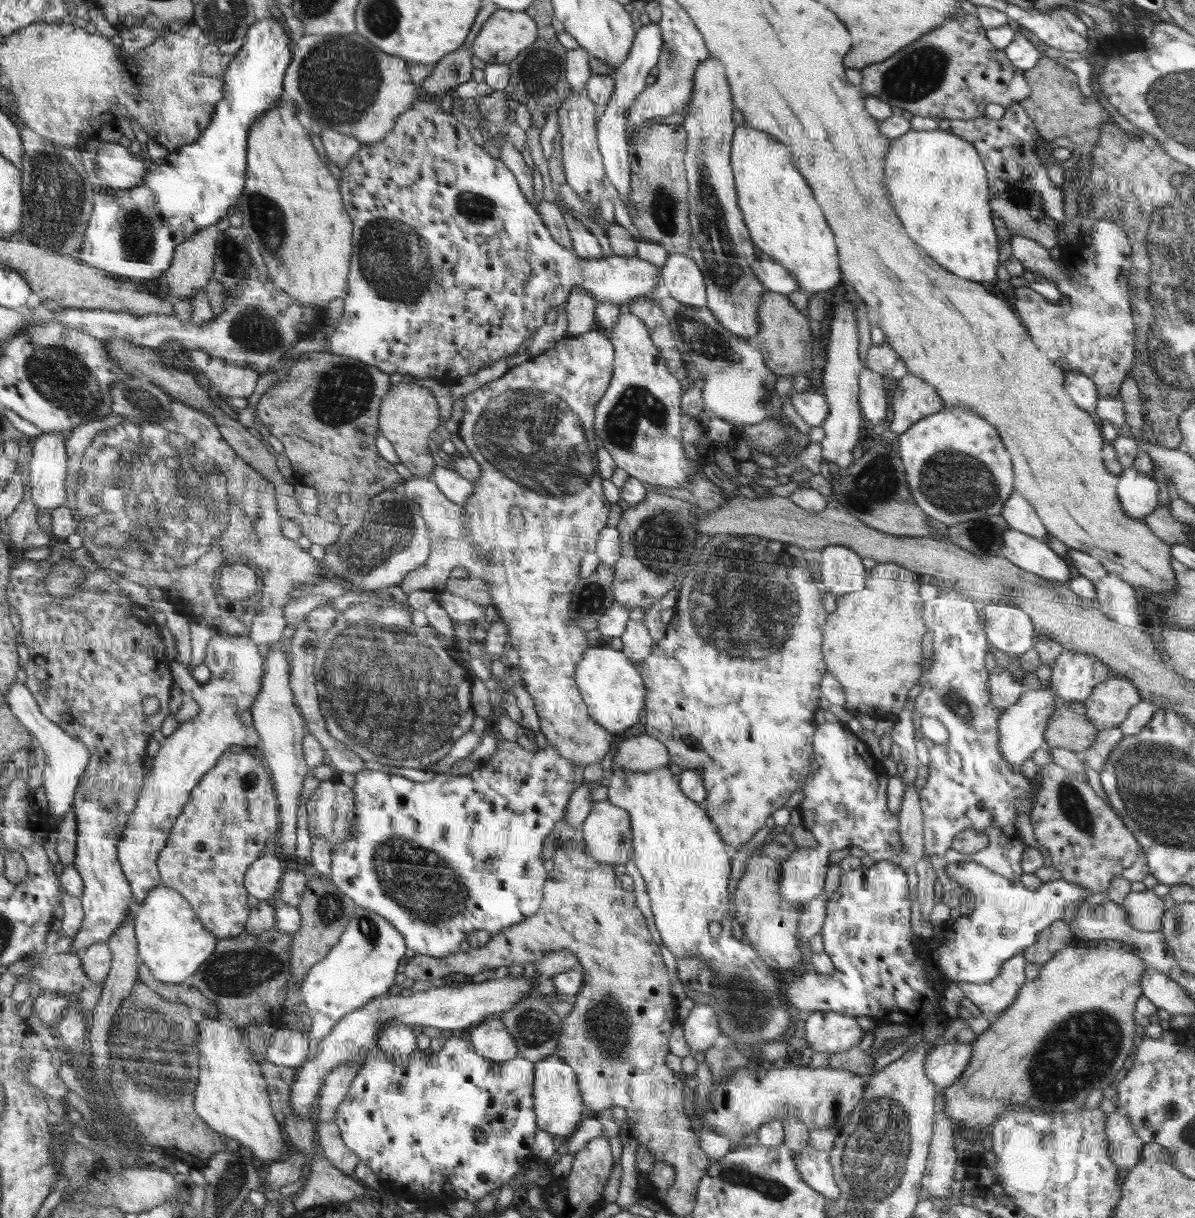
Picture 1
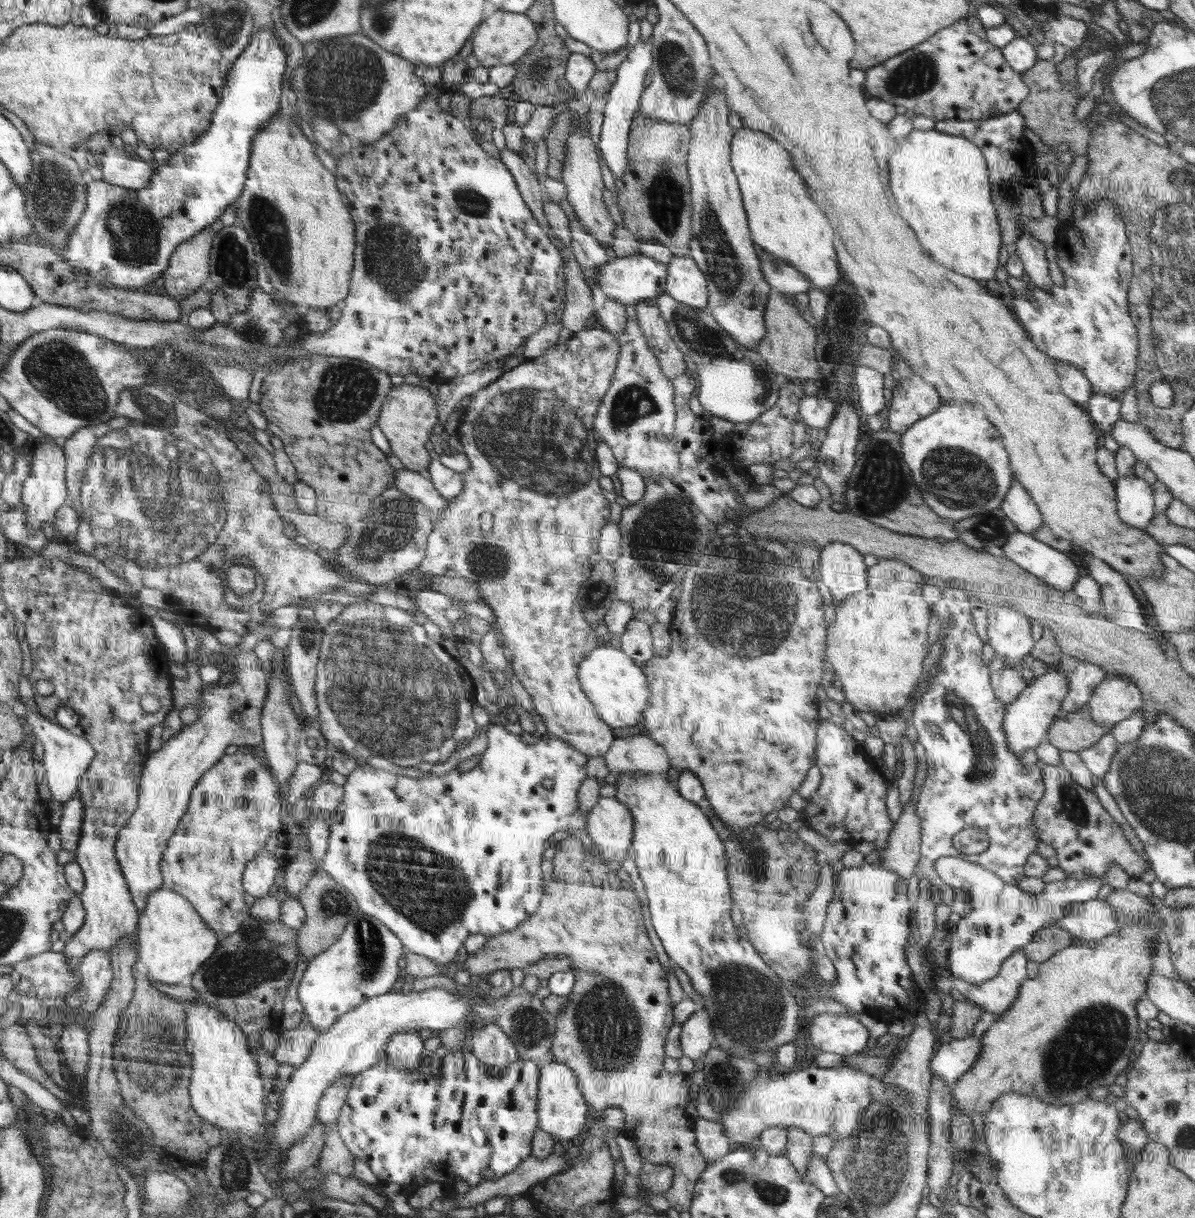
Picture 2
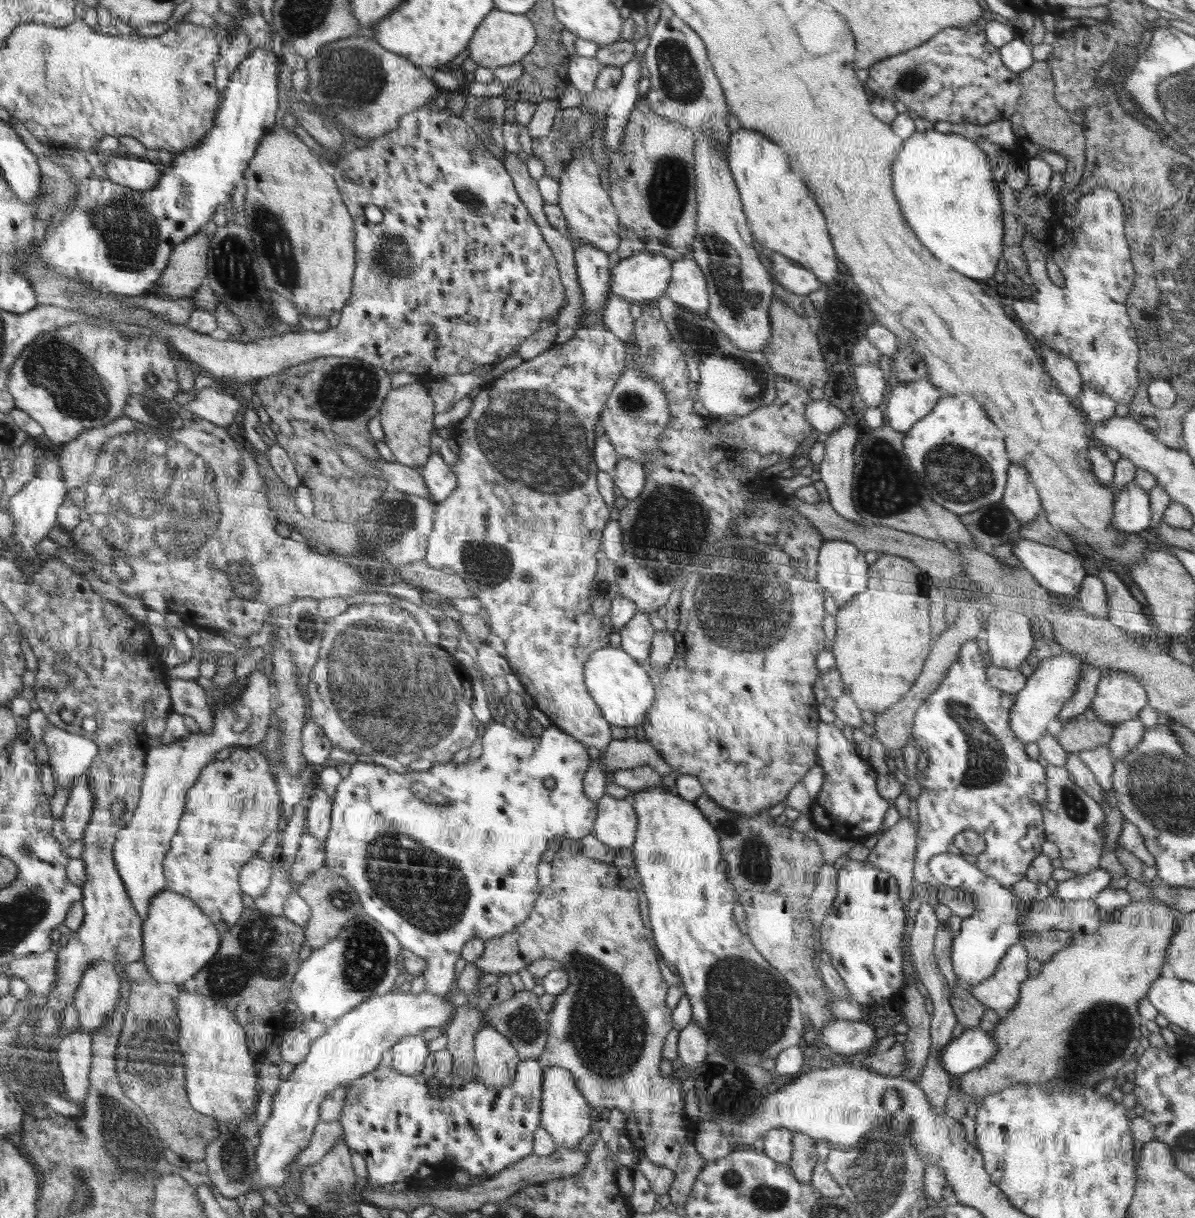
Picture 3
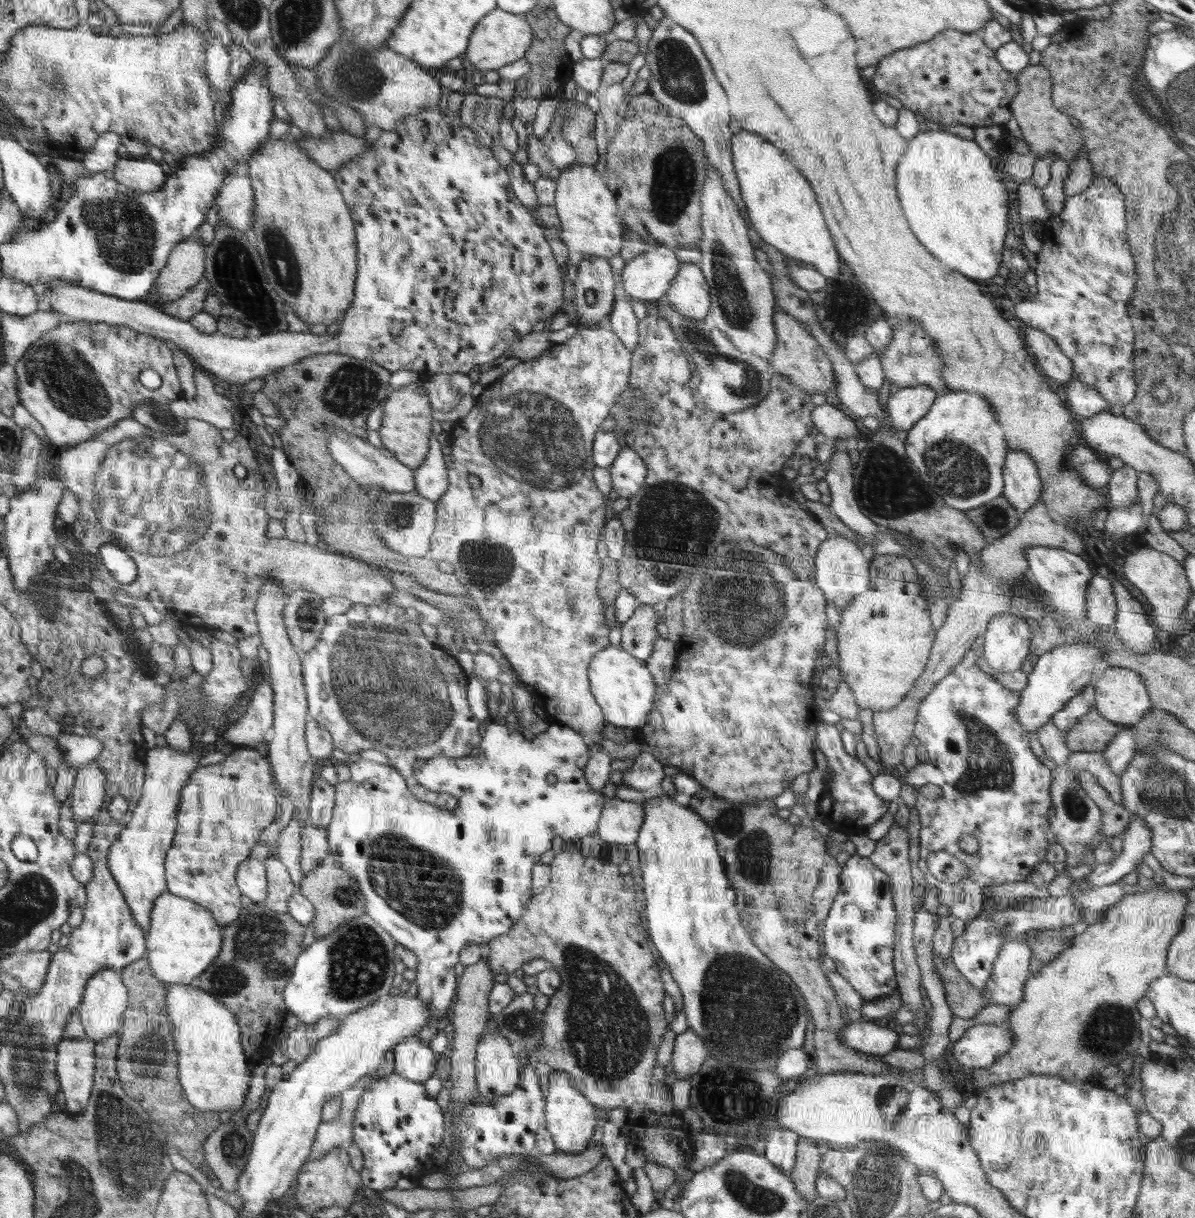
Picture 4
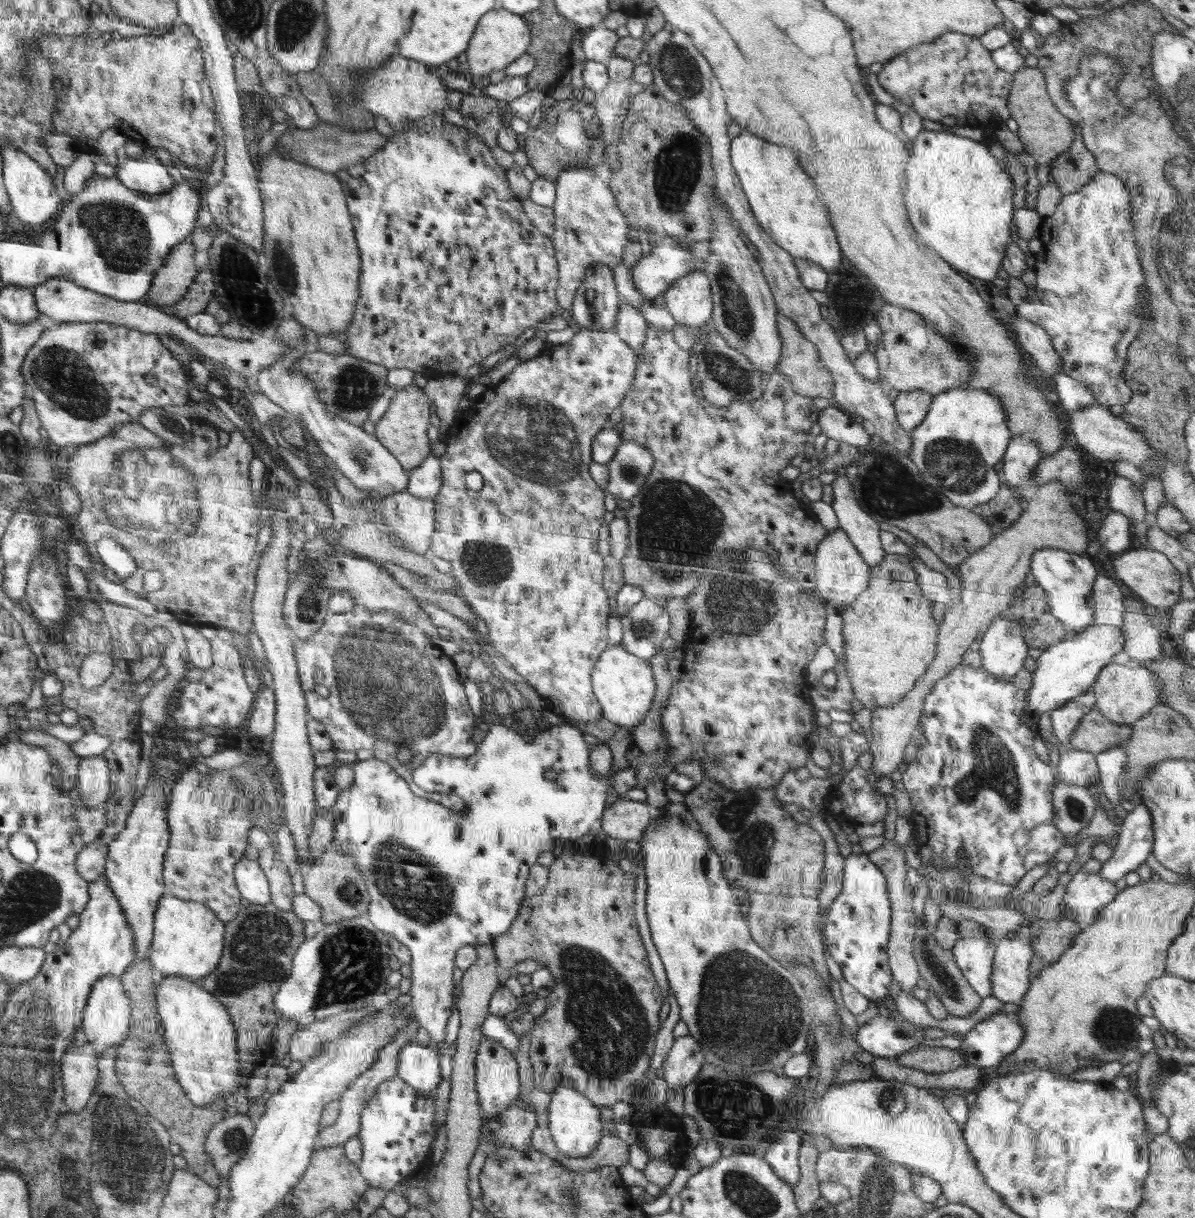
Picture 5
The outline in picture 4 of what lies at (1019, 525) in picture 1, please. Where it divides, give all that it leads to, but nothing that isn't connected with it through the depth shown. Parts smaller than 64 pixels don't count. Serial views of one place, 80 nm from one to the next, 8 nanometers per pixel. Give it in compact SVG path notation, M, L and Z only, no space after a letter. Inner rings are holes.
M1009 450L1003 468L1003 497L1018 511L1019 518L1035 505L1041 494L1041 480L1035 462L1027 452Z

